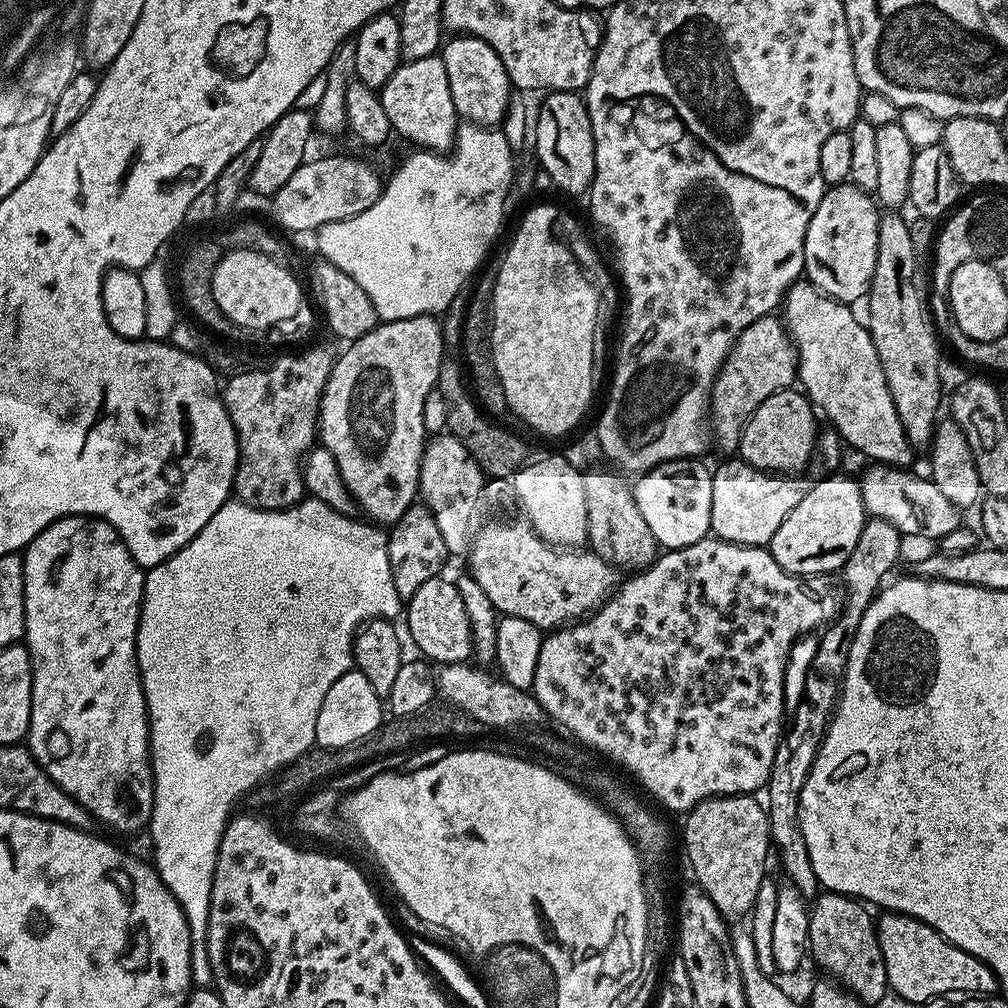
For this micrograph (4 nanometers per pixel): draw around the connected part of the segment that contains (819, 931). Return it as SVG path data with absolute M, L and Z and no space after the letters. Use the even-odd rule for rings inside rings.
M821 891L810 904L808 951L811 959L813 961L816 959L817 966L824 971L821 973L827 974L840 987L848 989L865 1006L872 1006L872 1004L878 1003L884 995L889 995L890 989L886 974L886 962L882 958L882 946L878 942L878 934L876 933L877 921L874 916L872 920L872 916L867 910L869 911L859 899L843 896L841 892Z

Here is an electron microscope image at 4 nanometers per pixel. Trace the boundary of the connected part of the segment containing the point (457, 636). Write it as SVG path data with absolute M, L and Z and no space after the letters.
M440 576L430 578L430 582L424 583L418 594L414 594L406 602L408 632L412 635L412 640L420 651L417 653L421 657L440 666L463 664L473 655L470 618L466 614L466 605L462 603L462 594L458 594L455 583L451 579L444 579Z

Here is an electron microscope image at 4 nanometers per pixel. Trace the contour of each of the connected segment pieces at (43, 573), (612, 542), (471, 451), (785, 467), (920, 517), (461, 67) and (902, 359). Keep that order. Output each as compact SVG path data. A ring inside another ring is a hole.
M63 516L46 530L31 540L23 549L24 562L24 640L32 659L32 709L30 726L26 737L26 748L33 759L40 764L41 770L48 775L58 787L77 800L93 819L116 832L136 832L152 819L154 790L152 785L152 762L148 742L148 707L144 701L144 687L140 681L140 667L136 661L136 631L140 625L140 603L144 600L145 569L126 550L122 538L105 520L91 516Z
M608 472L583 473L586 486L586 526L588 527L587 543L591 551L598 554L607 564L617 570L643 570L656 561L658 545L654 534L650 534L650 526L646 526L646 518L642 518L642 510L638 510L638 502L634 502L631 487L619 480L619 475L611 476Z
M452 358L445 359L444 365L440 368L438 381L438 388L446 402L447 431L456 436L458 442L462 442L462 446L466 446L468 455L473 456L478 462L478 466L483 470L485 477L511 478L518 469L529 463L528 444L522 437L515 436L514 433L507 432L504 428L499 428L496 425L499 423L493 422L481 411L473 393L466 387L461 365L457 364L452 361ZM460 372L462 377L460 377Z
M800 390L776 392L746 422L740 435L738 449L739 459L744 460L751 468L773 474L800 474L805 470L812 452L818 448L817 413L812 401Z
M873 463L865 476L859 477L864 511L869 517L890 522L899 530L901 537L921 536L924 540L938 542L950 534L950 530L962 527L961 509L942 495L936 483L927 475L915 476L900 466Z
M456 34L451 39L443 45L442 55L459 119L481 126L499 125L507 114L507 106L513 92L506 66L502 66L502 58L498 58L495 50L476 36Z
M900 214L881 215L878 258L872 285L868 288L867 304L866 327L872 335L874 350L878 350L882 374L886 374L886 386L890 386L890 398L894 398L894 410L898 410L902 430L906 430L906 438L913 449L927 449L941 415L940 344L916 285L916 244Z

